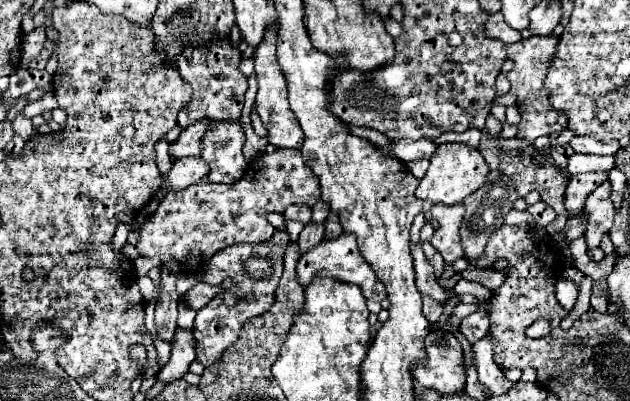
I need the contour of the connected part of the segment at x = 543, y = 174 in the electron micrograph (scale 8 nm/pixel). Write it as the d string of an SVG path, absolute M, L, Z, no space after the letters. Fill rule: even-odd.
M484 133L482 139L480 139L480 145L478 145L478 151L484 155L490 169L504 171L514 181L518 197L526 197L530 191L538 191L542 195L542 201L548 203L550 207L554 207L554 211L558 215L572 217L570 213L564 213L564 189L566 189L568 181L564 179L562 171L544 153L536 151L530 143L524 145L524 141L520 141L518 137L502 139L502 137L488 137Z

